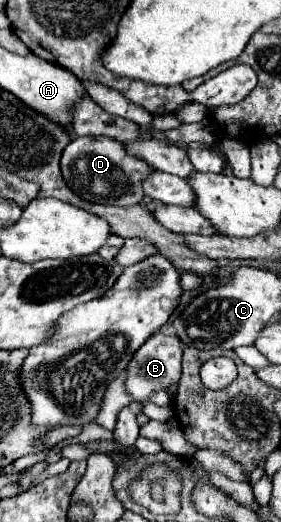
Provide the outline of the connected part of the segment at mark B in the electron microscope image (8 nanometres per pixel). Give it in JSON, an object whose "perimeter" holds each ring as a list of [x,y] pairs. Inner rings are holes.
{"perimeter":[[[157,332],[153,336],[149,336],[149,340],[137,350],[137,354],[133,354],[129,366],[127,366],[127,380],[125,380],[125,388],[127,394],[133,398],[133,402],[139,402],[141,406],[149,404],[149,396],[153,392],[159,390],[167,390],[173,384],[179,384],[181,378],[181,342],[175,336]]]}

